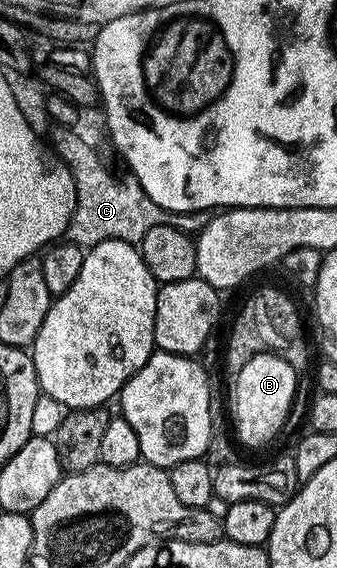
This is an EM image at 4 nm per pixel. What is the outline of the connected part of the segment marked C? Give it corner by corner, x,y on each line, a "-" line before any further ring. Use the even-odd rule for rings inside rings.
51,128
48,141
54,156
65,163
76,183
76,207
70,220
68,237
73,244
82,246
83,250
89,251
105,241
141,243
144,235
148,235
148,231
152,231
152,227
157,225
171,225
185,233
197,235
210,222
211,214
207,210
201,209
195,213
169,213
167,209
161,209
142,190
141,185
121,185
109,173
111,170
108,166
97,157
93,147
84,143
84,140
74,133
73,128

